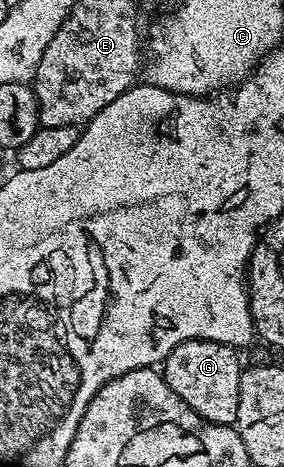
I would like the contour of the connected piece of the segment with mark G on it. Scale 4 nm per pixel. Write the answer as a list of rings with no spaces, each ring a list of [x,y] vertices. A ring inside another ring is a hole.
[[[197,338],[186,340],[182,344],[178,344],[178,348],[174,348],[170,352],[170,356],[164,359],[162,373],[166,384],[170,384],[173,392],[194,412],[198,412],[198,416],[202,416],[207,422],[231,426],[238,416],[239,378],[242,371],[242,363],[240,364],[240,358],[236,354],[239,353],[233,347],[221,342],[198,340]]]

